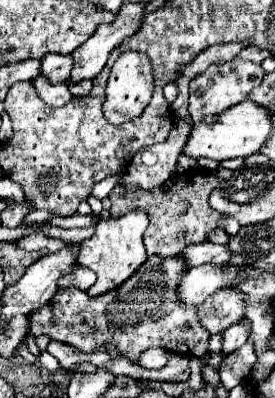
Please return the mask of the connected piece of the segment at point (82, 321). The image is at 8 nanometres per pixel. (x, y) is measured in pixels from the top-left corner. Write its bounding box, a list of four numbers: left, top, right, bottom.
[29,255,211,363]

